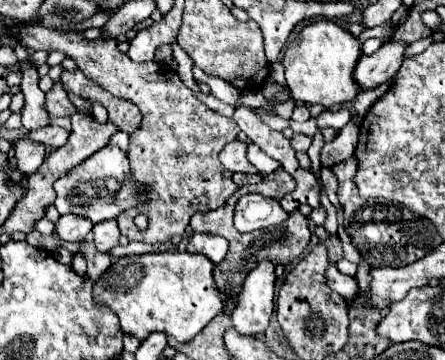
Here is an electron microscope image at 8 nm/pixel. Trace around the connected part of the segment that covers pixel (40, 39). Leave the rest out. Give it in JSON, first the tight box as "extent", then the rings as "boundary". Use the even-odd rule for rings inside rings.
{"extent":[20,26,240,244],"boundary":[[[24,26],[20,30],[24,46],[32,50],[60,50],[72,58],[78,68],[108,90],[112,96],[134,102],[142,112],[140,128],[130,136],[130,172],[132,180],[148,194],[148,202],[120,214],[118,226],[130,240],[156,244],[182,240],[182,234],[196,212],[210,212],[220,206],[238,190],[232,174],[218,160],[218,152],[232,140],[236,140],[240,128],[232,118],[210,110],[190,88],[184,86],[176,70],[160,62],[132,62],[126,54],[118,52],[116,40],[86,40],[76,32],[60,32],[40,26]],[[136,214],[148,216],[148,228],[138,230],[134,226]]]}

